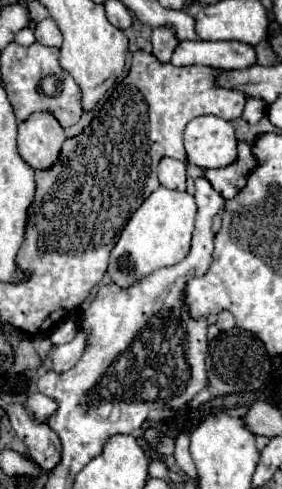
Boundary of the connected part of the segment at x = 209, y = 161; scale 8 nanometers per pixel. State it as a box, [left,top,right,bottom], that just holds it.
[184,116,236,170]

